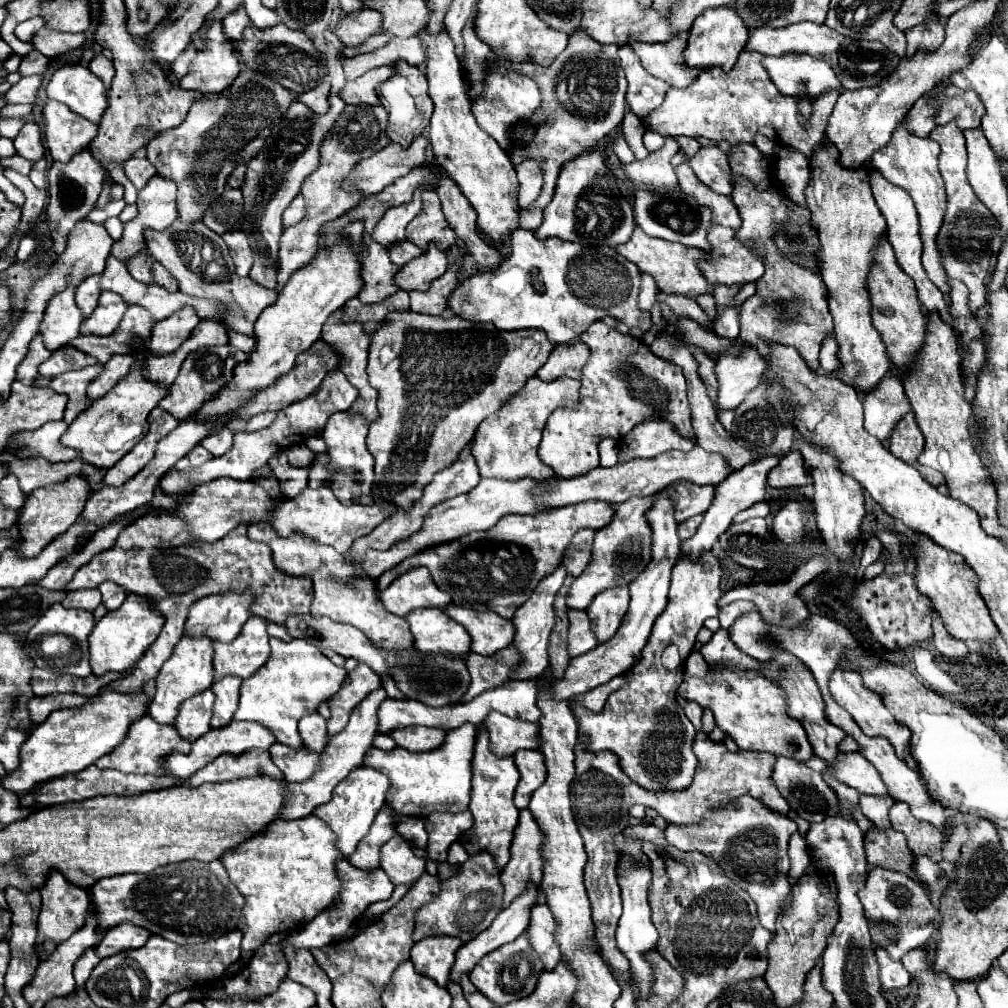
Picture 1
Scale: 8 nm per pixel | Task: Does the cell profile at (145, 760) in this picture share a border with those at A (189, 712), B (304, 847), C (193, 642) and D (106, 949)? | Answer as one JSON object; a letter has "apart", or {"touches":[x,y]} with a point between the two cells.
{"A":{"touches":[181,735]},"B":"apart","C":{"touches":[159,721]},"D":"apart"}

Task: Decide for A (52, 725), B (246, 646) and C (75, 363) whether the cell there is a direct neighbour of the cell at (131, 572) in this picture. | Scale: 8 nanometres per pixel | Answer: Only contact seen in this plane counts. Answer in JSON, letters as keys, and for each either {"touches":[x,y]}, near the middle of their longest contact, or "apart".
{"A":{"touches":[120,693]},"B":{"touches":[260,617]},"C":"apart"}

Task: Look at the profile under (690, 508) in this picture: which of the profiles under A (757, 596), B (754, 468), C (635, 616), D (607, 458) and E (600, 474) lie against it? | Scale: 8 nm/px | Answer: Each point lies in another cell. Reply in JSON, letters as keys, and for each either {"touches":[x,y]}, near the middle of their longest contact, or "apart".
{"A":"apart","B":{"touches":[712,501]},"C":{"touches":[676,504]},"D":"apart","E":{"touches":[692,482]}}

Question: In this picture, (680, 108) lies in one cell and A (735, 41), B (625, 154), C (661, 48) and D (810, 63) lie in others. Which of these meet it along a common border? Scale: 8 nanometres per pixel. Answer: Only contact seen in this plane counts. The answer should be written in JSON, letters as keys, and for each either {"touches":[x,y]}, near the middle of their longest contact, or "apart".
{"A":{"touches":[720,69]},"B":"apart","C":{"touches":[688,83]},"D":{"touches":[773,81]}}

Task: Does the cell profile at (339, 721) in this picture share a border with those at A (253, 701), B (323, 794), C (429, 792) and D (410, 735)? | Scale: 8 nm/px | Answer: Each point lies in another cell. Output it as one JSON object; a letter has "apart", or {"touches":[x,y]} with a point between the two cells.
{"A":{"touches":[339,686]},"B":{"touches":[351,712]},"C":"apart","D":"apart"}

